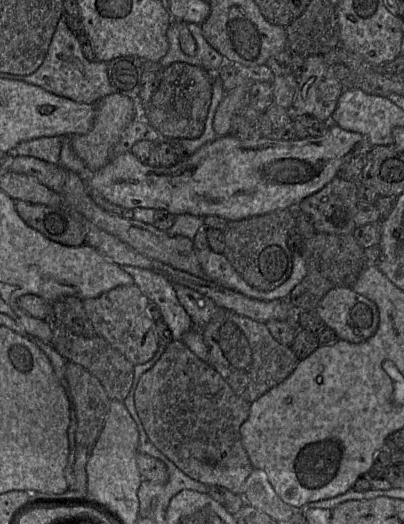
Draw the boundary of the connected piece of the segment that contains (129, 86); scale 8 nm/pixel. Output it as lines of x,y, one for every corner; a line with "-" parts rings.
123,56
107,62
110,83
117,92
131,99
138,99
145,59

